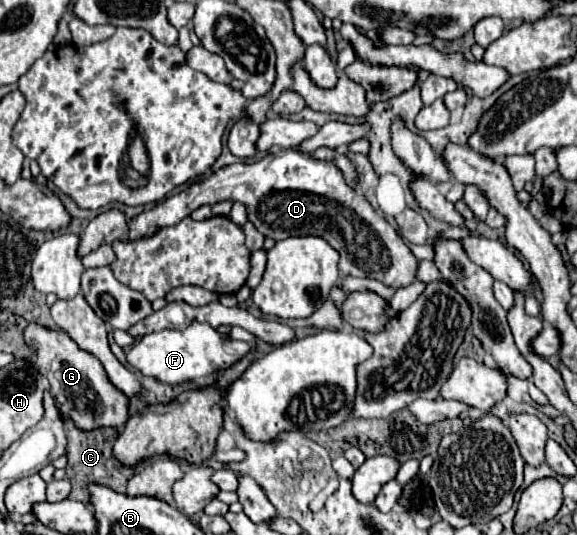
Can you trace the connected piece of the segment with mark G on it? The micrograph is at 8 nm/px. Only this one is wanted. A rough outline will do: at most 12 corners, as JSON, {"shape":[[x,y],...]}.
{"shape":[[30,324],[26,344],[60,412],[118,428],[126,396],[66,332]]}

